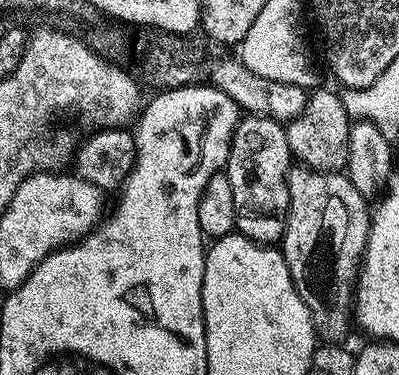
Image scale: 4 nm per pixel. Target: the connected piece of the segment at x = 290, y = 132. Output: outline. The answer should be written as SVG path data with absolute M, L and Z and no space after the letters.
M313 89L308 92L303 109L294 119L290 119L284 124L287 145L289 146L290 156L298 164L313 167L316 171L335 171L340 172L347 161L347 141L349 140L349 129L351 118L340 94L337 91L321 91L322 89Z

